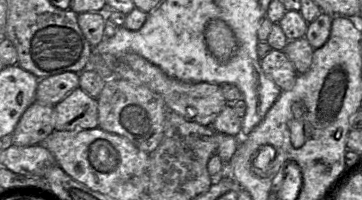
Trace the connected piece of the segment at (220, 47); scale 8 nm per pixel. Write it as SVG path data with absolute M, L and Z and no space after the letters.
M210 20L204 34L209 52L219 63L225 64L236 55L238 41L232 29L223 20Z

